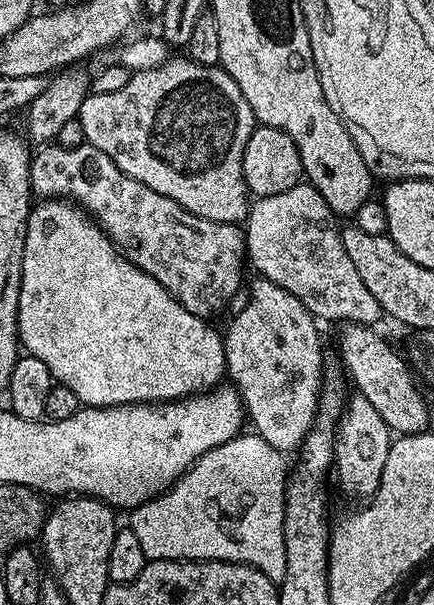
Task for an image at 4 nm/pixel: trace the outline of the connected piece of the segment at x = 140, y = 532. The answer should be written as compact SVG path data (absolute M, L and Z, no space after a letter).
M252 431L206 451L170 489L131 510L130 527L148 560L235 561L237 565L253 565L278 583L286 575L284 489L290 469L287 464L284 466L284 461L285 454Z

